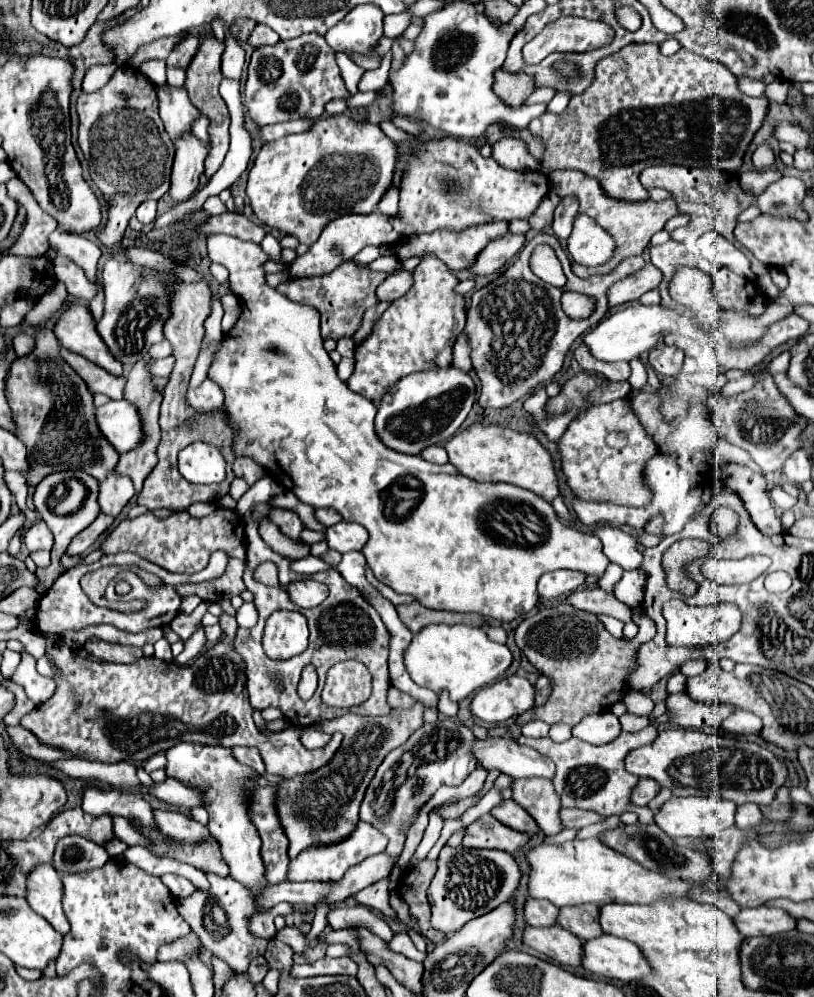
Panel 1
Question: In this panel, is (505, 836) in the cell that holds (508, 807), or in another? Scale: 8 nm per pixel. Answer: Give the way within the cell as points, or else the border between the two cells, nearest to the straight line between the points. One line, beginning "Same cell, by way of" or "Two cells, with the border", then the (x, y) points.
Two cells, with the border (490, 813), (503, 825), (531, 836)

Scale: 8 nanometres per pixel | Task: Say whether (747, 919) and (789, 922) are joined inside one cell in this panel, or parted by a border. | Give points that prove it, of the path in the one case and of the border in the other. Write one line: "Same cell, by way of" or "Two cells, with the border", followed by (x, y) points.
Same cell, by way of (754, 923)

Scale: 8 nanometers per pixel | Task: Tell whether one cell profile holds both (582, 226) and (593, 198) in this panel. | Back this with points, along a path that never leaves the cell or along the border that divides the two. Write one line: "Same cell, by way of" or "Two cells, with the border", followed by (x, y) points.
Two cells, with the border (616, 248), (616, 243), (614, 242), (614, 239), (600, 225), (597, 225), (596, 221), (592, 220), (592, 217), (589, 217), (587, 214), (578, 212)

